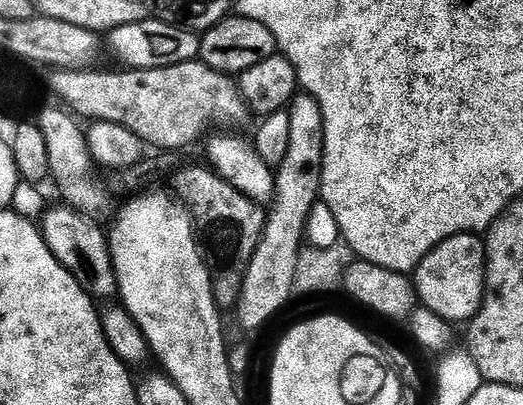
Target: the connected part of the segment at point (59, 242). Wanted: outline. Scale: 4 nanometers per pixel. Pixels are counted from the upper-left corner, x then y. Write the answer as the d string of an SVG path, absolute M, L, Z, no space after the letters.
M60 206L57 209L52 207L48 209L41 220L41 229L43 232L43 239L49 246L49 250L53 252L53 256L72 276L81 284L84 291L94 298L107 298L112 295L114 297L118 293L118 286L116 284L115 269L112 266L112 256L110 250L110 243L106 233L97 226L96 221L88 218L86 215L80 214L79 211L72 210L68 206Z

